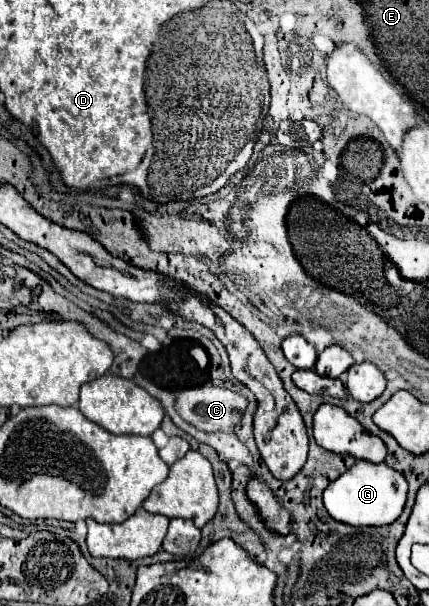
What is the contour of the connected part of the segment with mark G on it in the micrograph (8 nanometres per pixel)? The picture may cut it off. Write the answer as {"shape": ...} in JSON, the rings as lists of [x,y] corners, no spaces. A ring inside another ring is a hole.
{"shape":[[[356,462],[340,478],[328,484],[324,490],[324,506],[328,514],[350,526],[388,526],[398,520],[404,510],[408,494],[408,482],[402,474],[386,466],[384,462],[374,466],[372,462]]]}

